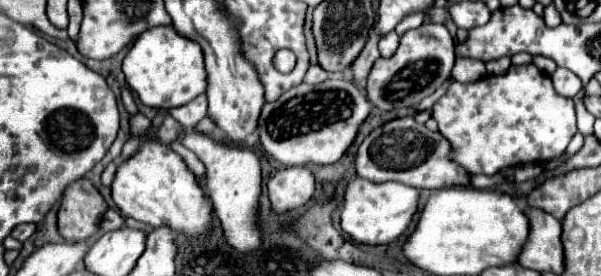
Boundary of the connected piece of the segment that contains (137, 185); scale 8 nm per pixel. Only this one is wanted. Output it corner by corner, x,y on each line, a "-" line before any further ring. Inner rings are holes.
160,109
158,117
154,117
148,139
138,147
138,151
122,161
114,173
114,181
110,185
112,199
118,205
120,213
142,221
152,227
170,227
176,233
184,233
190,237
198,237
208,233
212,227
212,207
204,199
196,177
188,171
186,163
176,155
166,143
156,139
156,131
162,125
164,109

